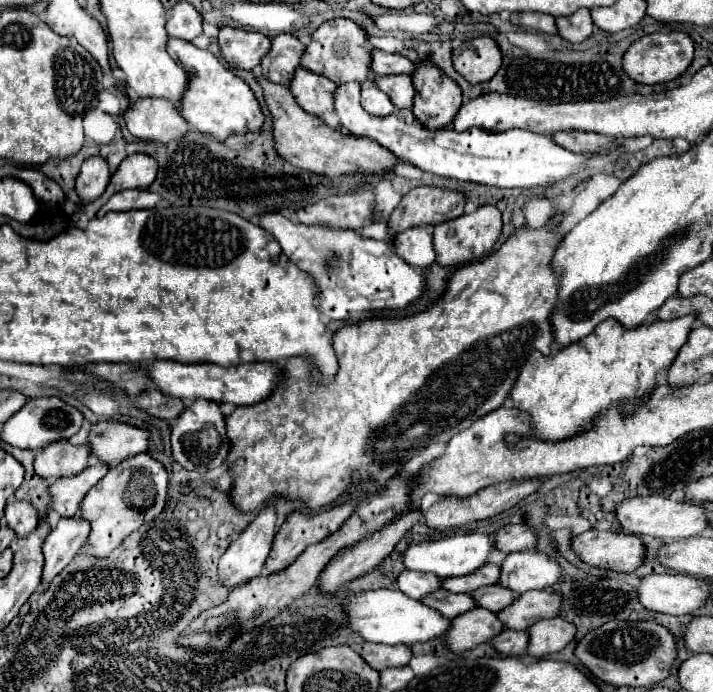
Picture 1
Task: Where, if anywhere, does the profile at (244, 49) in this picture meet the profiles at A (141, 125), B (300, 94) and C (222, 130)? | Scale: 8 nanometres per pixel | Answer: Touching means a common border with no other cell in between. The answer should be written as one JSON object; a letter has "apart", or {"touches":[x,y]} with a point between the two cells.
{"A":"apart","B":"apart","C":{"touches":[225,62]}}

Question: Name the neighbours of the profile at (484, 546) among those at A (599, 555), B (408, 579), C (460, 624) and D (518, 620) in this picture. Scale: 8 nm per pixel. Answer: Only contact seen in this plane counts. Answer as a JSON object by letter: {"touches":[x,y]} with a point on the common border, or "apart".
{"A":"apart","B":{"touches":[424,572]},"C":"apart","D":"apart"}

